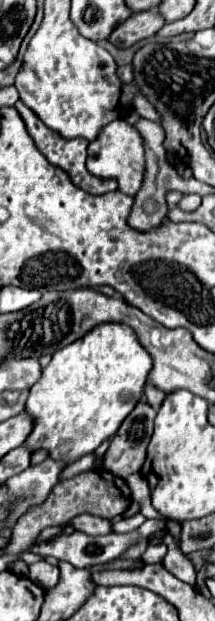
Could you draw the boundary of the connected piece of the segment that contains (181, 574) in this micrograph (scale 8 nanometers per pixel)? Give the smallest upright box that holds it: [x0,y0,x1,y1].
[162,529,197,586]

